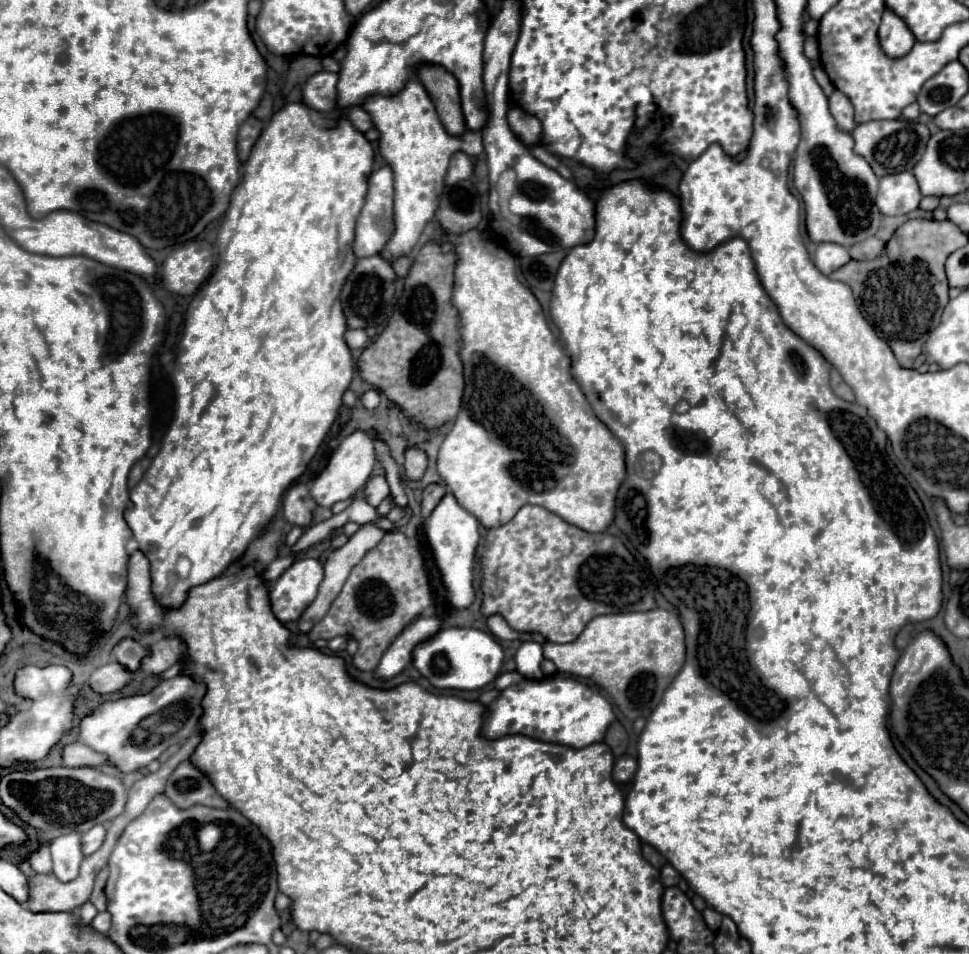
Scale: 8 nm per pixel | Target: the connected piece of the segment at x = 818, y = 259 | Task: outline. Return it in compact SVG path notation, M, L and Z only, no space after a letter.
M819 243L817 253L815 253L815 267L821 273L829 275L835 269L843 267L847 261L851 261L847 247L837 245L837 243Z

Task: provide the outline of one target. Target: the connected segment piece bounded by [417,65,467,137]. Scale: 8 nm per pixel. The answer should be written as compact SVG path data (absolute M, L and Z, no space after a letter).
M421 65L417 69L417 77L421 85L427 89L445 131L455 137L463 135L467 127L465 127L463 113L461 113L457 79L449 71L437 65Z

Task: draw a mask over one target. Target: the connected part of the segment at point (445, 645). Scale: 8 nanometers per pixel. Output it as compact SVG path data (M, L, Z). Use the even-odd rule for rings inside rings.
M447 627L415 649L413 665L419 669L423 677L431 681L433 687L471 691L485 687L499 675L503 665L503 649L493 639L493 635L485 631Z

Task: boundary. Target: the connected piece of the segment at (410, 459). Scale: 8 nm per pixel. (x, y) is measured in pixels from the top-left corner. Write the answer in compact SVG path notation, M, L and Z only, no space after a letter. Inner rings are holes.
M417 447L407 449L407 453L405 453L407 477L409 479L421 479L425 469L427 469L427 455L421 449L417 449Z

